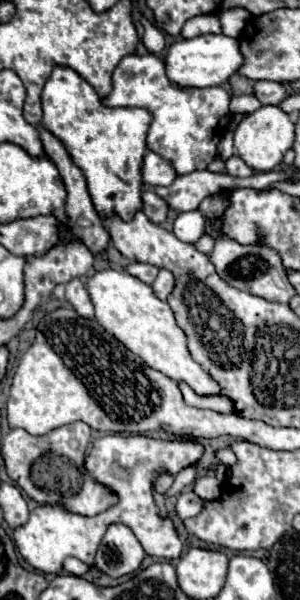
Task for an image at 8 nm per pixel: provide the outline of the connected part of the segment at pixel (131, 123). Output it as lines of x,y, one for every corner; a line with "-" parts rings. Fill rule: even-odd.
56,66
52,70
52,76
48,78
44,90
42,90
42,124
60,138
68,154
72,156
74,164
84,172
88,182
88,192
92,196
94,208
100,218
122,218
124,222
130,222
136,212
142,210
142,162
146,154
146,136
148,128
152,124
152,114
144,108
108,108
102,104
96,90
72,68

